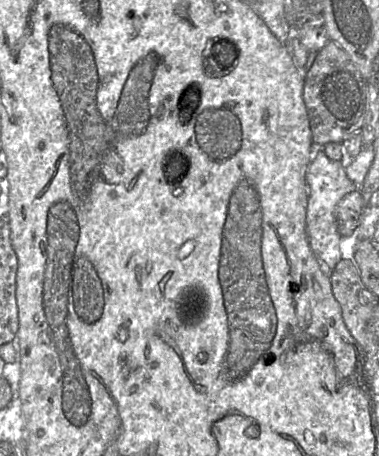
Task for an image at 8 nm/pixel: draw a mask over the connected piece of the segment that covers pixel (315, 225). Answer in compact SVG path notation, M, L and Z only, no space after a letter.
M316 147L306 170L308 188L308 204L306 216L306 232L312 251L324 267L334 269L342 259L340 252L341 235L338 232L335 217L338 202L348 193L357 189L347 177L343 163L327 157L321 148Z

